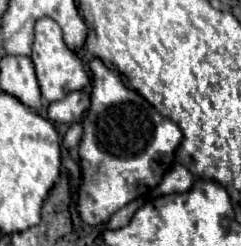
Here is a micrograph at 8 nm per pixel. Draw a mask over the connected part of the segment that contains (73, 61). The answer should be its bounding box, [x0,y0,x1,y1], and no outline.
[32,18,90,102]

